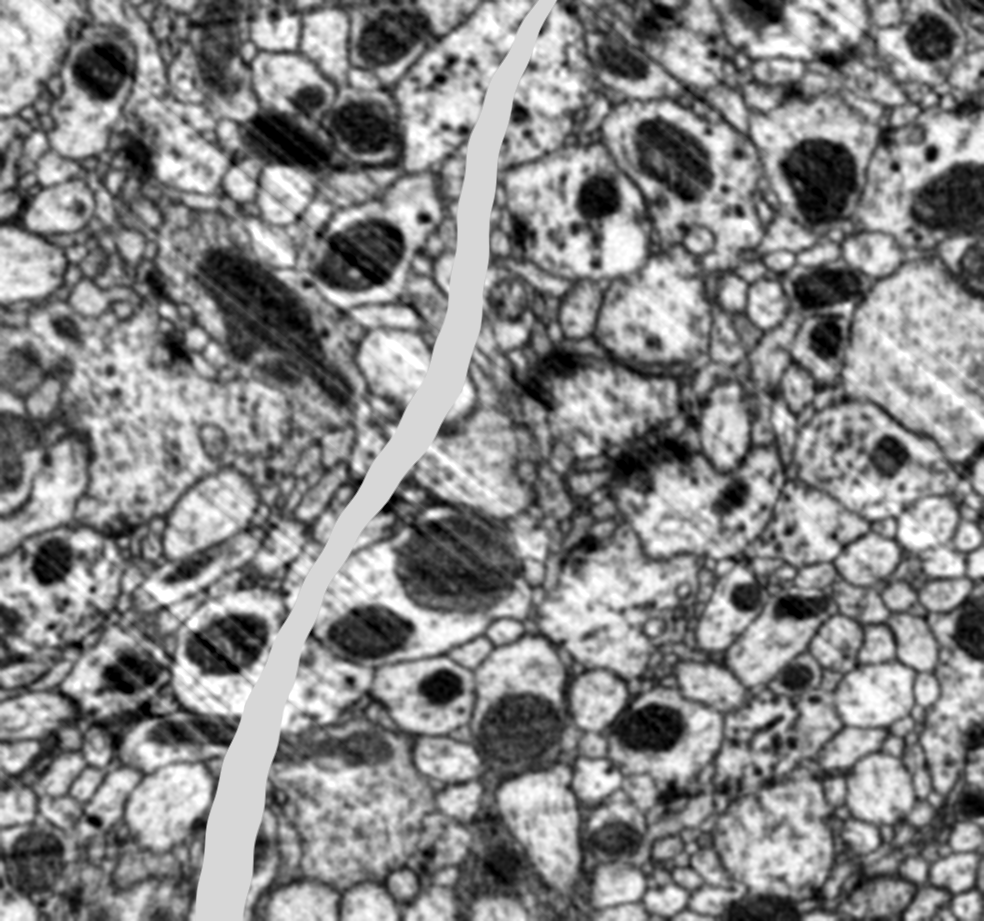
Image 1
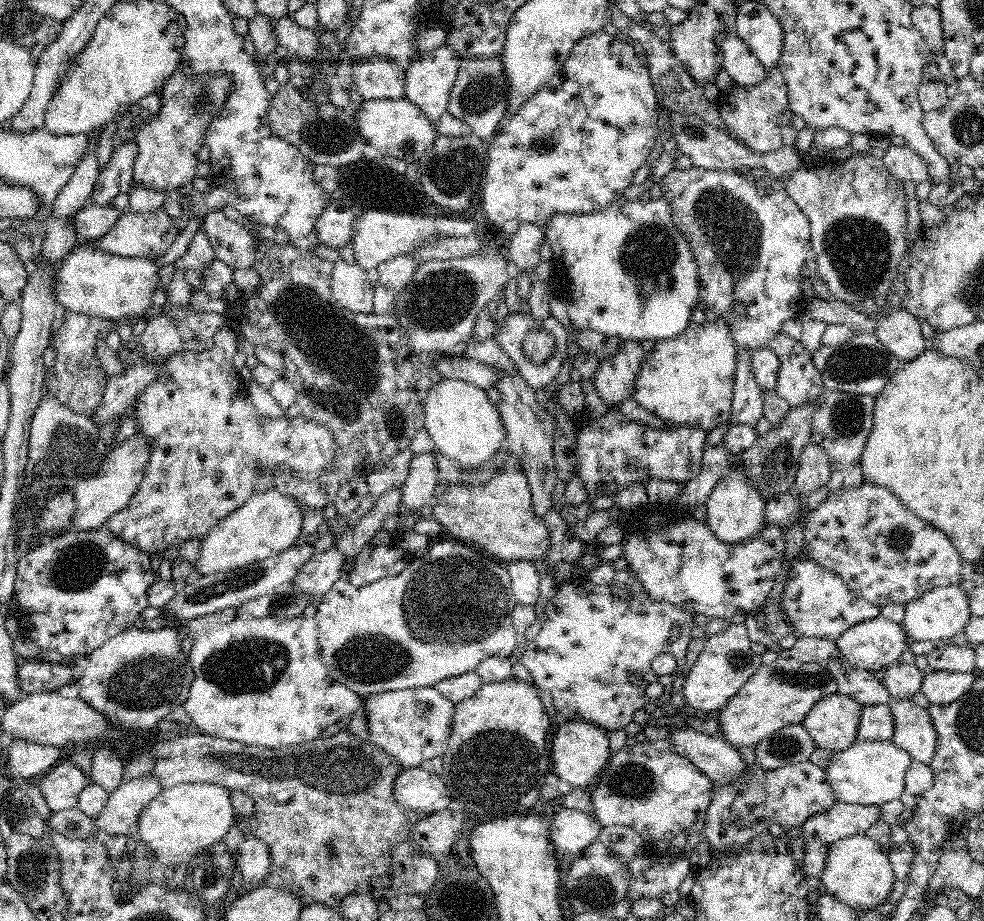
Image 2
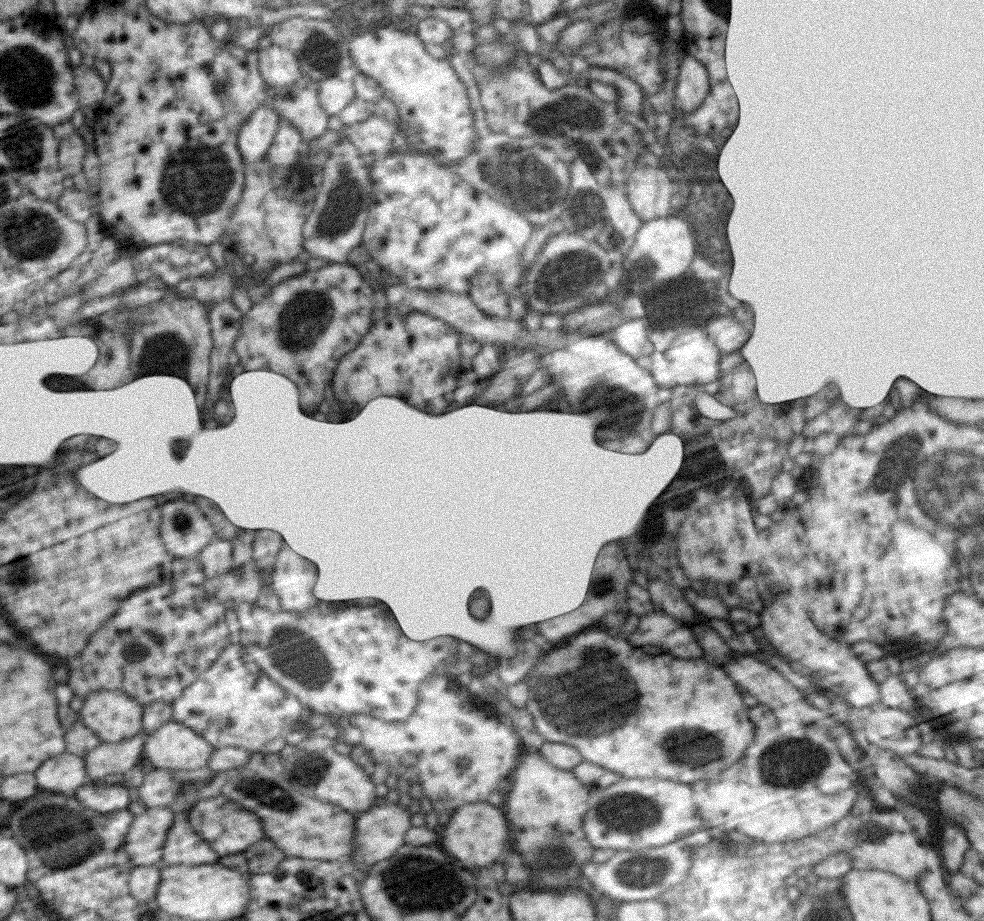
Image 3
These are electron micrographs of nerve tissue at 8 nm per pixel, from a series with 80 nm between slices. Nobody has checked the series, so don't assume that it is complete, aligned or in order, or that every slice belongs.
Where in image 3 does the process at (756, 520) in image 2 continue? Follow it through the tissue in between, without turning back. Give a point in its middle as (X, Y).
(296, 581)

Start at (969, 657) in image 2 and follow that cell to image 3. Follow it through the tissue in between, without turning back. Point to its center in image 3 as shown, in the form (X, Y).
(103, 760)

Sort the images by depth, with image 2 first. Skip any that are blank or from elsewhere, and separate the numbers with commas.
2, 1, 3

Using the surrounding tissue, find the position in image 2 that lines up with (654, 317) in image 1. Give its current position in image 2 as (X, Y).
(684, 377)

